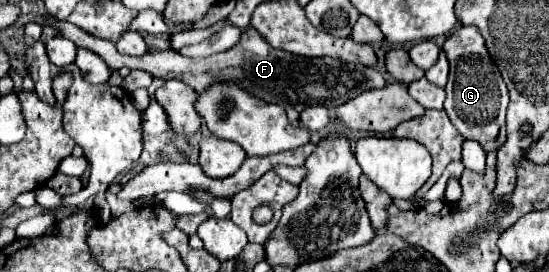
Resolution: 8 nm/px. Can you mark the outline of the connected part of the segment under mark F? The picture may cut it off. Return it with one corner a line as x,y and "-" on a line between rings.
50,17
50,19
46,19
46,23
52,29
56,29
58,35
74,41
78,47
98,53
108,63
110,69
120,69
124,65
130,69
144,69
144,71
152,73
156,79
180,79
186,85
200,89
200,93
204,93
204,89
208,89
208,85
214,85
214,83
232,83
232,85
240,85
240,89
252,93
254,97
260,97
262,101
276,103
284,109
292,107
298,113
308,107
316,107
316,105
336,109
368,89
386,85
384,77
376,69
360,65
360,63
344,63
344,61
330,59
330,57
308,59
308,57
300,57
300,55
292,55
292,53
274,49
260,33
256,33
256,29
244,31
240,41
224,53
218,53
218,55
212,55
206,59
192,59
192,57
184,57
182,53
172,51
172,49
160,51
156,55
146,53
144,57
122,57
116,51
114,43
92,37
68,21
56,21

